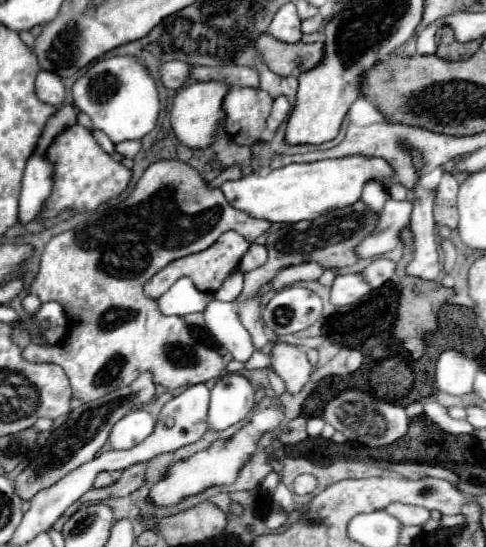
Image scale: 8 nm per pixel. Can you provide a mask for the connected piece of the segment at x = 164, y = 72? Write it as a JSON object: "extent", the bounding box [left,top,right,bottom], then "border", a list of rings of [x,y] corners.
{"extent":[159,62,187,90],"border":[[[163,62],[159,68],[159,76],[165,88],[179,90],[187,82],[187,64],[185,62]]]}

